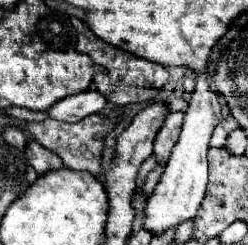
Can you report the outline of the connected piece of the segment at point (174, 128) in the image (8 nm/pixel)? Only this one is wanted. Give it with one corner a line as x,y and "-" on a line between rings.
170,112
154,140
154,156
158,158
158,164
166,164
170,158
170,150
174,148
174,144
178,142
180,130
182,130
182,120
184,114
182,112

